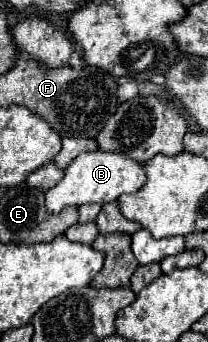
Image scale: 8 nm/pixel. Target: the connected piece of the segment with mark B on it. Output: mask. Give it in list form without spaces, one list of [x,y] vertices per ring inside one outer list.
[[[84,152],[80,154],[66,170],[62,182],[58,182],[52,190],[46,192],[46,208],[50,214],[58,214],[66,206],[82,206],[90,202],[106,204],[122,194],[138,192],[146,182],[144,166],[120,152]]]

